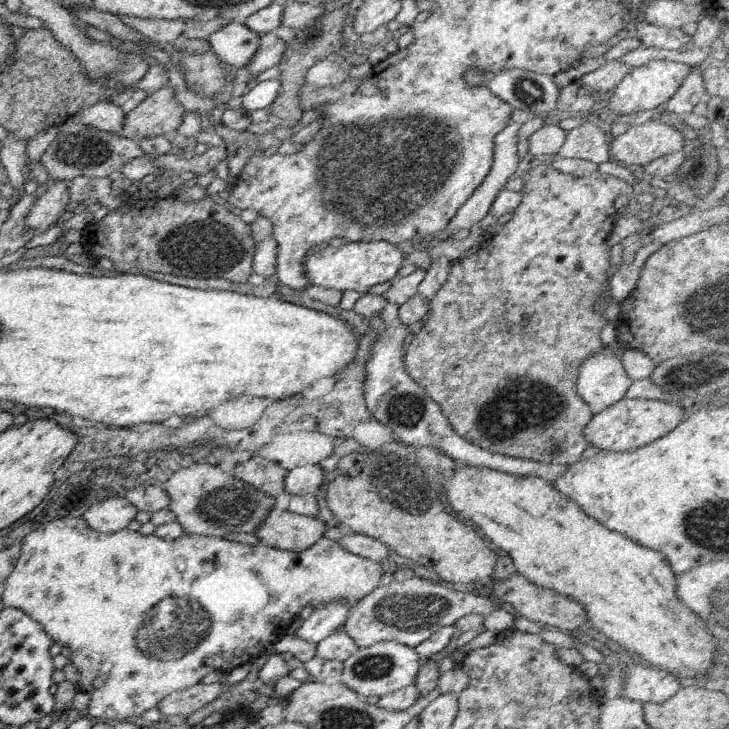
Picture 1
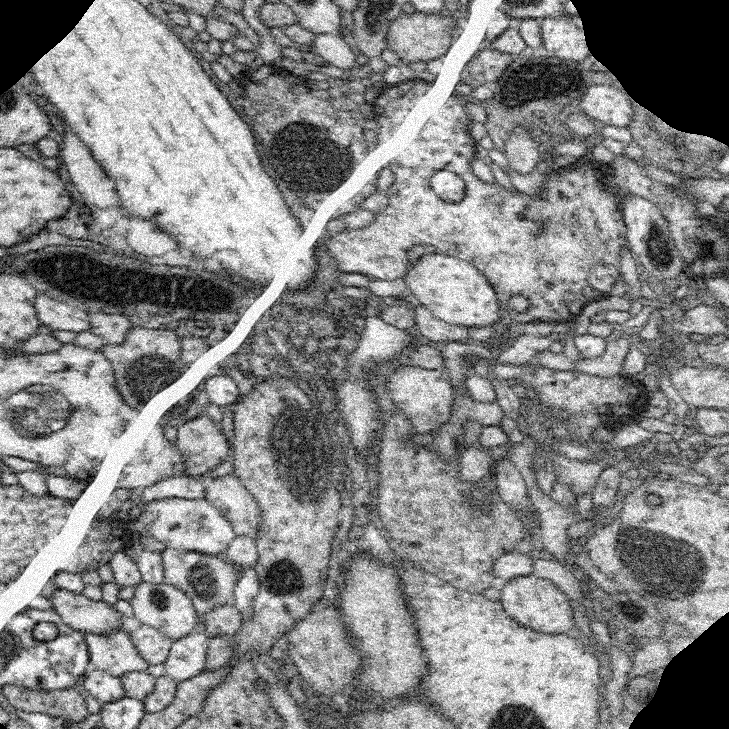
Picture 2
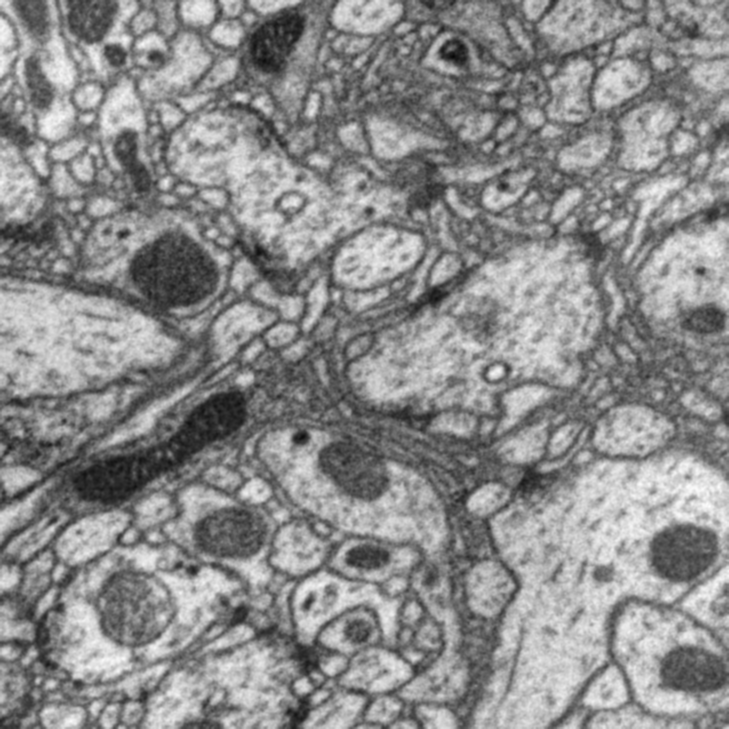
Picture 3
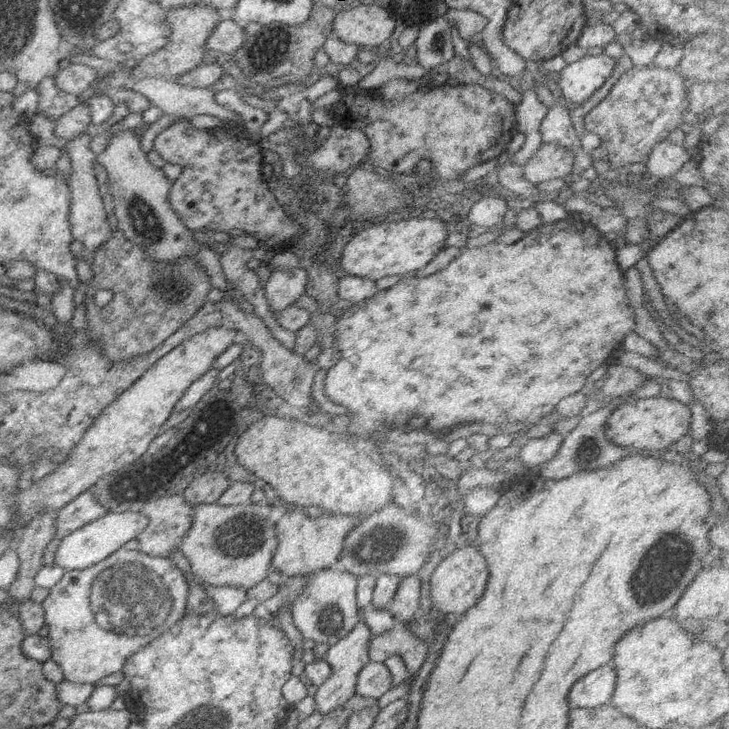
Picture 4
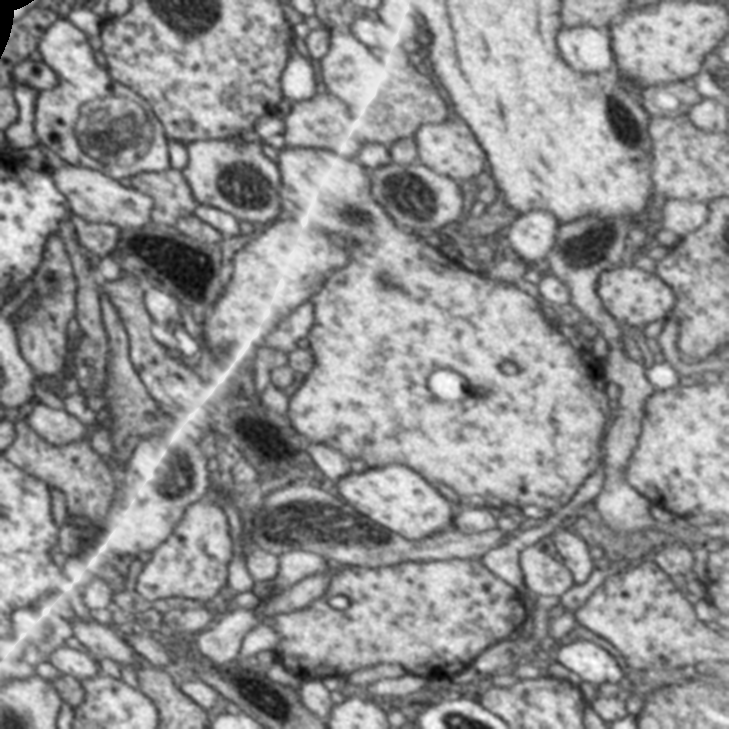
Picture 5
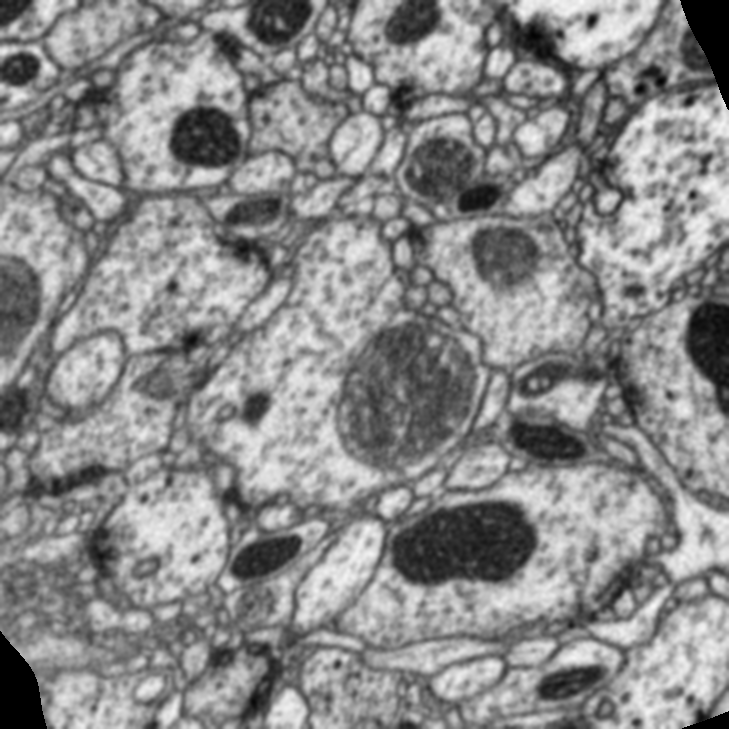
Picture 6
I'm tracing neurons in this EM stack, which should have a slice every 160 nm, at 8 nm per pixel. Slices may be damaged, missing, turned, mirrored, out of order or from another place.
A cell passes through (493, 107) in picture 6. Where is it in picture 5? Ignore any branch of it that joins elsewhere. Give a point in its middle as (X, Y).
(172, 197)

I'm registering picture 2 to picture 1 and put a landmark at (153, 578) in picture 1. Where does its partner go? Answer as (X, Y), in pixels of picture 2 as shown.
(62, 382)

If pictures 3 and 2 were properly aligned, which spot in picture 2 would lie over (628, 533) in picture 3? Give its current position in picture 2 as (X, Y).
(469, 688)

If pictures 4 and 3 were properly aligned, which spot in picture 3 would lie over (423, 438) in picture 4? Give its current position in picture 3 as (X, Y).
(425, 454)

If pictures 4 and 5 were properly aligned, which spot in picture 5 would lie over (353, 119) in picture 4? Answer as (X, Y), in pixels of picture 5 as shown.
(346, 623)

